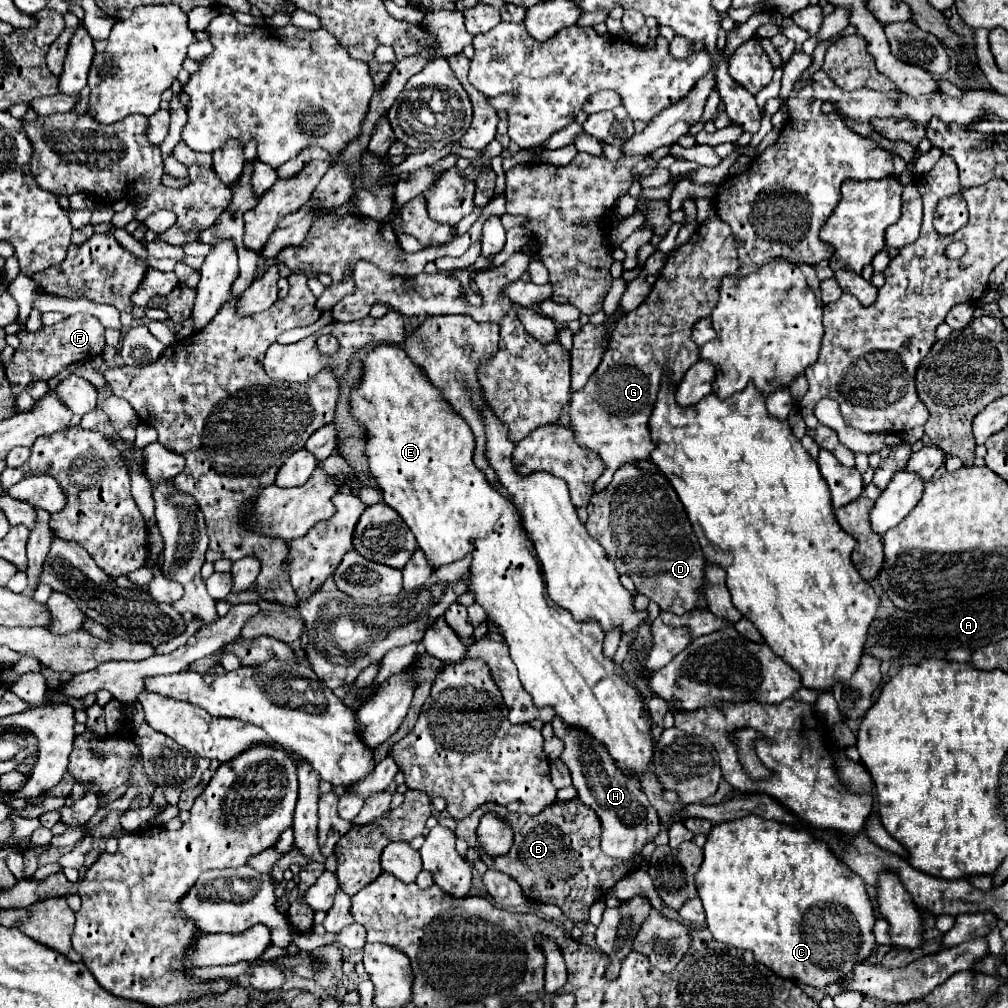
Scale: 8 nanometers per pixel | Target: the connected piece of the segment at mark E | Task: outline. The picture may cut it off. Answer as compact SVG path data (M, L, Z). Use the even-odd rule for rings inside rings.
M378 344L366 354L362 364L362 380L354 390L350 390L350 416L366 432L364 454L368 458L370 476L382 490L384 502L402 516L406 526L414 532L420 550L428 556L428 562L434 568L462 560L468 554L472 556L470 592L476 594L476 602L500 626L500 632L510 646L510 658L518 668L518 678L532 696L534 704L554 706L556 716L566 724L588 730L626 770L646 770L652 762L652 726L642 696L626 680L622 666L616 666L602 654L604 632L600 632L600 624L574 622L564 608L548 604L534 544L524 532L512 502L500 496L488 484L486 476L476 470L474 434L466 420L452 410L442 392L400 346Z

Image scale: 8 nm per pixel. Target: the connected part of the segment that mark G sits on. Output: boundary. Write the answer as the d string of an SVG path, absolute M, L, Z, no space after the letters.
M712 212L684 246L668 252L648 298L618 320L602 364L590 376L588 384L572 394L570 402L572 430L576 432L578 444L594 450L606 464L606 470L594 484L596 492L608 486L620 466L650 460L656 444L650 440L648 418L656 402L662 372L666 368L670 380L680 384L686 370L698 362L700 348L692 340L692 326L704 316L710 316L718 300L720 280L736 274L738 268L736 238L730 226Z

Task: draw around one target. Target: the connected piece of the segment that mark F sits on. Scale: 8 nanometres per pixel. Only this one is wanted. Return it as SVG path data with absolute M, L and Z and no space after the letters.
M74 314L54 326L46 326L36 334L30 334L26 330L22 330L18 334L20 338L20 348L14 354L14 360L10 364L10 368L6 368L6 378L12 386L12 394L14 398L34 380L52 380L54 376L58 376L64 368L68 368L70 364L76 362L86 362L92 360L96 356L102 354L106 342L104 342L104 328L98 322L98 318L90 316L90 314Z

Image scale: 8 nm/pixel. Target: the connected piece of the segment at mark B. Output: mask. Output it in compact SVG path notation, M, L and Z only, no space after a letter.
M580 800L556 802L544 808L540 816L504 814L502 806L498 814L512 824L514 842L510 852L502 856L480 852L486 866L514 878L526 898L542 904L556 904L572 922L586 922L590 906L604 898L618 880L640 868L640 854L630 864L604 856L600 850L600 820L596 812L580 804Z

